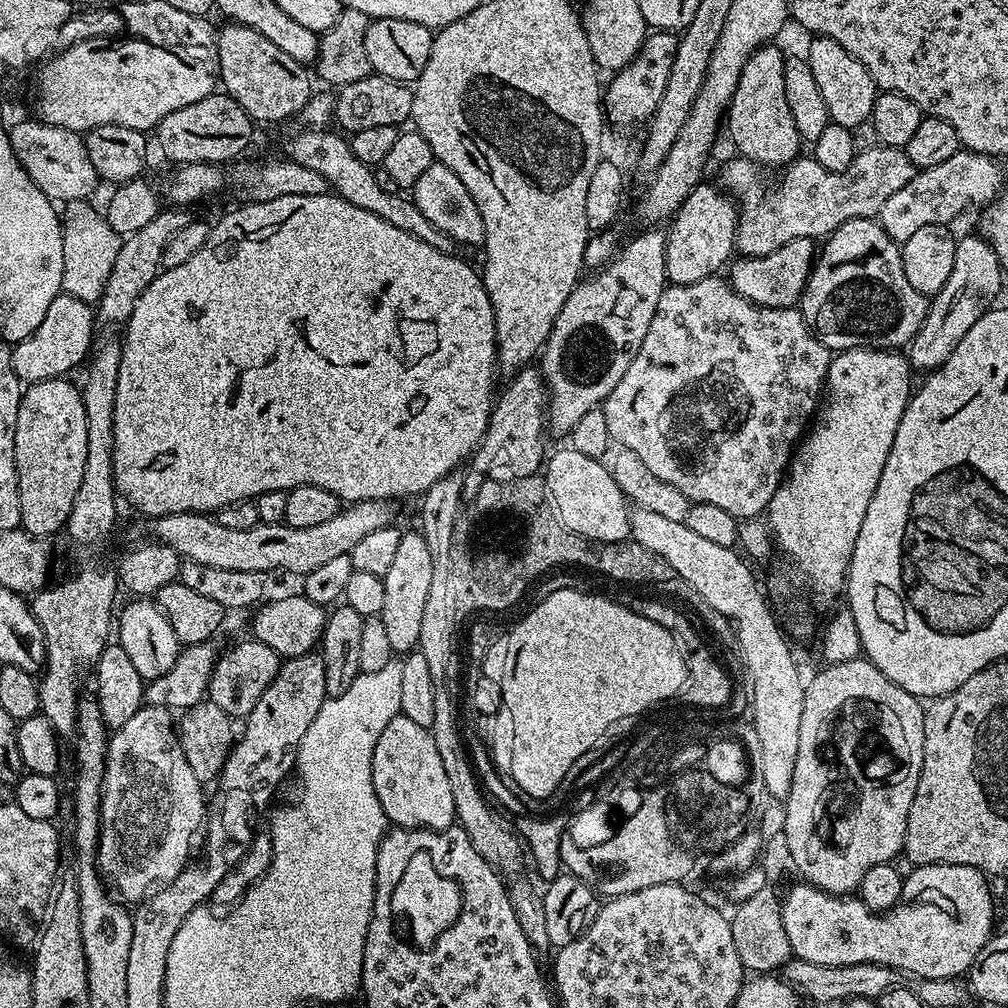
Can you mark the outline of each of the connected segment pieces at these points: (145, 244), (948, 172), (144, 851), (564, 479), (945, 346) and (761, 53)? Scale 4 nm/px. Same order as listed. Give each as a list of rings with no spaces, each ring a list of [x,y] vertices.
[[[161,210],[154,218],[154,222],[142,226],[142,230],[133,232],[121,243],[118,258],[114,258],[114,270],[110,270],[110,278],[106,278],[104,291],[101,292],[98,301],[99,323],[101,320],[104,324],[127,325],[138,298],[146,290],[146,286],[150,286],[156,273],[161,271],[160,259],[166,242],[170,242],[170,238],[174,238],[174,234],[178,234],[178,230],[182,230],[182,226],[186,226],[189,222],[189,213],[184,213],[187,211],[172,211],[176,212]]]
[[[961,150],[946,158],[946,162],[938,162],[938,166],[919,169],[910,182],[902,186],[902,190],[886,198],[886,206],[882,206],[878,222],[884,228],[884,233],[901,246],[906,238],[910,238],[910,234],[922,230],[922,226],[951,225],[952,219],[959,212],[966,211],[968,204],[984,206],[996,198],[996,187],[1004,180],[1000,164],[999,159],[984,156],[980,152]]]
[[[141,706],[130,722],[111,733],[108,742],[108,766],[104,771],[104,789],[100,795],[98,867],[103,879],[118,896],[120,891],[119,899],[124,902],[143,901],[157,886],[169,884],[189,863],[188,847],[195,836],[197,839],[206,820],[206,788],[198,778],[194,778],[194,770],[190,770],[190,762],[180,745],[178,728],[172,716],[166,707]]]
[[[564,446],[553,456],[551,453],[547,457],[542,479],[546,485],[547,499],[559,523],[568,531],[601,544],[613,544],[619,540],[629,539],[630,501],[618,486],[618,482],[614,482],[611,471],[601,461],[586,458],[586,454],[578,454],[578,450]]]
[[[979,235],[960,236],[954,250],[954,268],[950,270],[950,278],[946,278],[946,286],[931,297],[928,313],[924,319],[925,327],[918,330],[916,339],[910,348],[910,364],[913,369],[935,370],[946,363],[950,354],[966,338],[966,330],[978,322],[984,313],[997,303],[996,295],[1000,292],[1000,259],[988,245],[987,240]]]
[[[769,42],[763,48],[756,48],[750,58],[742,66],[742,74],[738,78],[738,86],[734,90],[734,98],[728,103],[726,113],[726,132],[732,135],[741,157],[747,158],[757,165],[780,164],[787,166],[801,155],[802,141],[798,134],[798,126],[794,126],[794,114],[790,114],[790,102],[786,102],[786,82],[784,81],[785,53],[776,49],[775,43]]]

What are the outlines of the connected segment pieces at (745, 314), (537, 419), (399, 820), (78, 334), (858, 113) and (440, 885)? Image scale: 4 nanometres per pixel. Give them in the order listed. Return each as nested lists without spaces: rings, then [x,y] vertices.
[[[719,275],[707,276],[693,284],[673,284],[665,287],[664,293],[658,298],[658,310],[654,310],[654,318],[650,318],[650,330],[646,330],[646,338],[642,338],[642,346],[634,362],[630,362],[626,374],[618,378],[618,386],[610,390],[602,407],[606,414],[606,427],[610,429],[613,441],[620,444],[623,451],[638,454],[638,458],[642,458],[645,466],[656,477],[662,478],[662,482],[670,482],[670,486],[682,490],[682,494],[686,494],[692,504],[722,506],[722,510],[736,517],[737,521],[748,522],[767,509],[781,480],[784,479],[792,453],[798,441],[805,435],[821,403],[834,352],[813,334],[799,307],[771,308],[755,304],[736,291],[727,279],[720,279]]]
[[[525,366],[511,377],[512,382],[504,393],[495,397],[492,413],[488,419],[488,429],[484,432],[483,439],[477,444],[470,456],[470,479],[467,480],[468,489],[475,493],[476,489],[485,480],[494,482],[510,482],[518,478],[537,475],[546,460],[544,452],[544,432],[546,433],[546,389],[544,377],[540,374],[539,367]]]
[[[402,714],[386,722],[386,730],[374,746],[372,781],[374,794],[378,794],[378,802],[393,825],[433,830],[453,827],[456,807],[446,766],[442,766],[442,754],[438,754],[431,731],[418,726],[418,722],[410,722]]]
[[[67,294],[56,296],[54,302],[50,302],[50,310],[46,310],[46,318],[42,318],[38,330],[34,330],[29,340],[23,340],[12,348],[12,365],[17,378],[36,384],[39,380],[67,377],[71,368],[78,367],[80,363],[81,367],[94,344],[92,320],[94,324],[93,305]]]
[[[813,35],[809,40],[812,41],[808,44],[806,59],[814,74],[814,82],[818,82],[822,102],[826,102],[829,121],[851,129],[858,127],[860,123],[868,122],[878,89],[866,66],[862,66],[862,62],[858,62],[854,54],[842,50],[842,46],[838,46],[838,42],[834,42],[829,36]]]
[[[418,848],[412,852],[412,856],[406,860],[398,880],[392,886],[388,908],[396,908],[398,912],[410,914],[410,928],[412,934],[420,944],[428,944],[444,926],[450,924],[450,920],[456,916],[458,910],[458,892],[456,886],[466,896],[466,882],[452,874],[444,874],[442,868],[438,868],[438,862],[432,858],[430,848]]]

